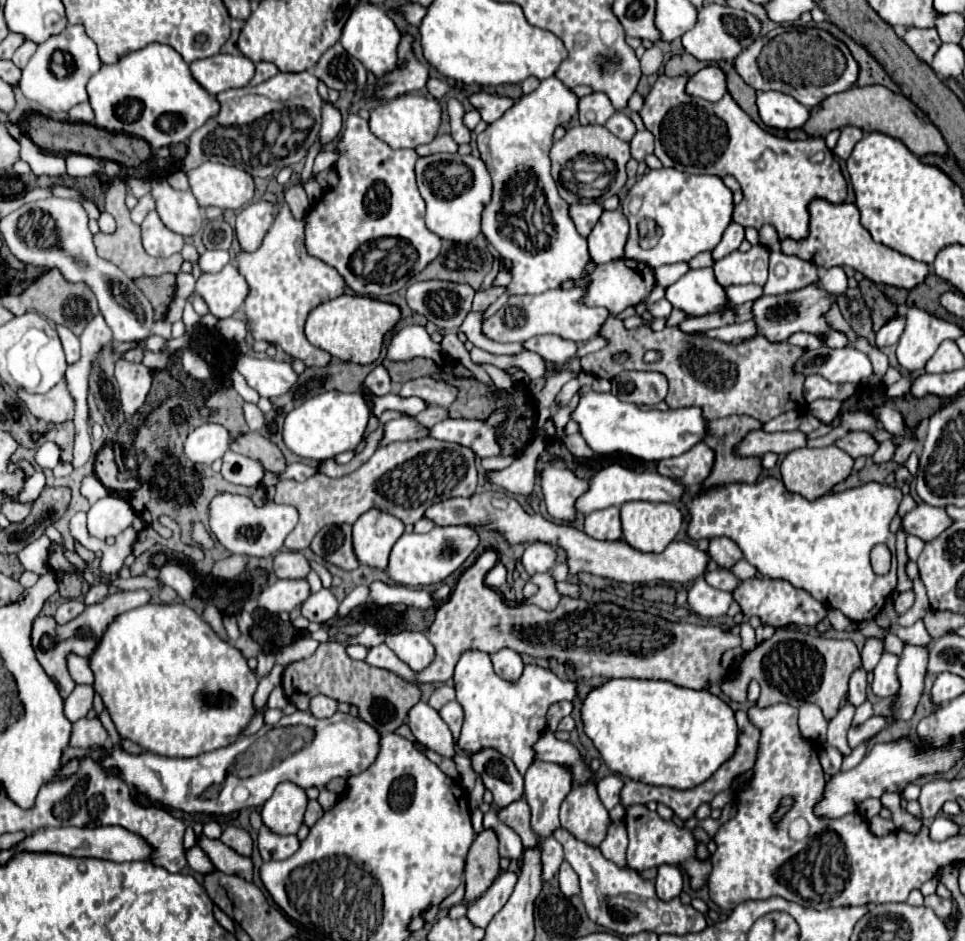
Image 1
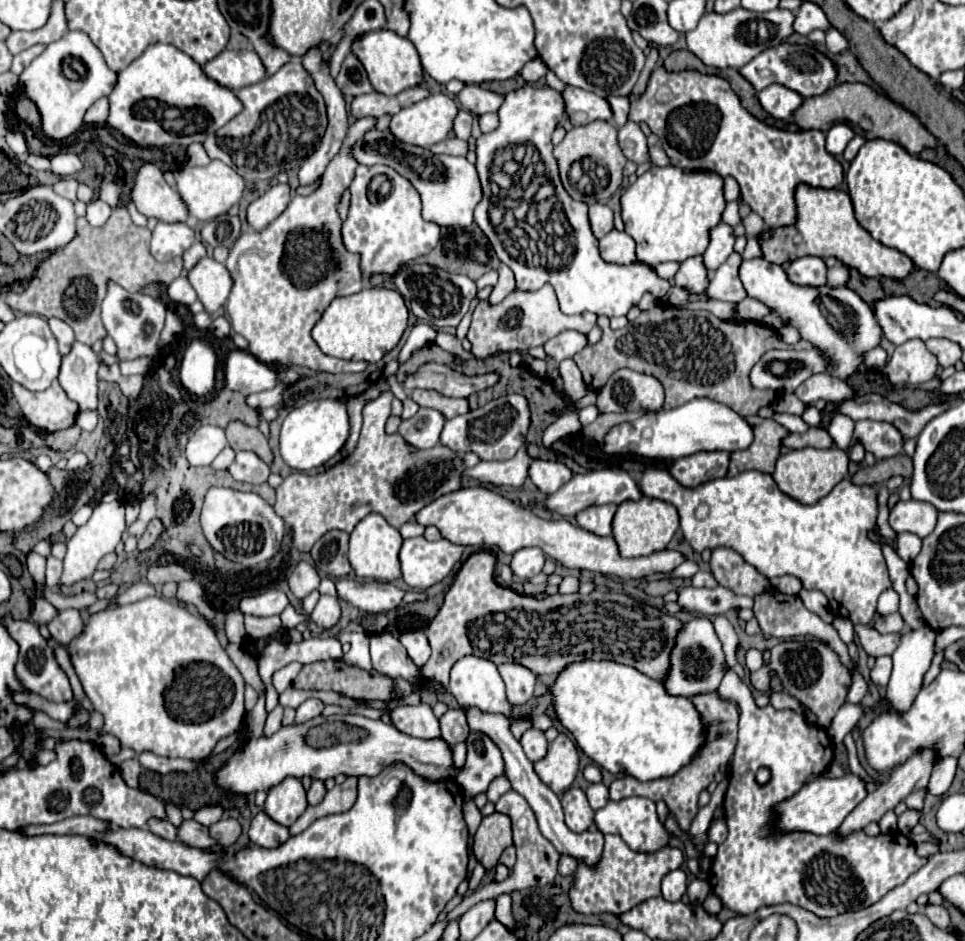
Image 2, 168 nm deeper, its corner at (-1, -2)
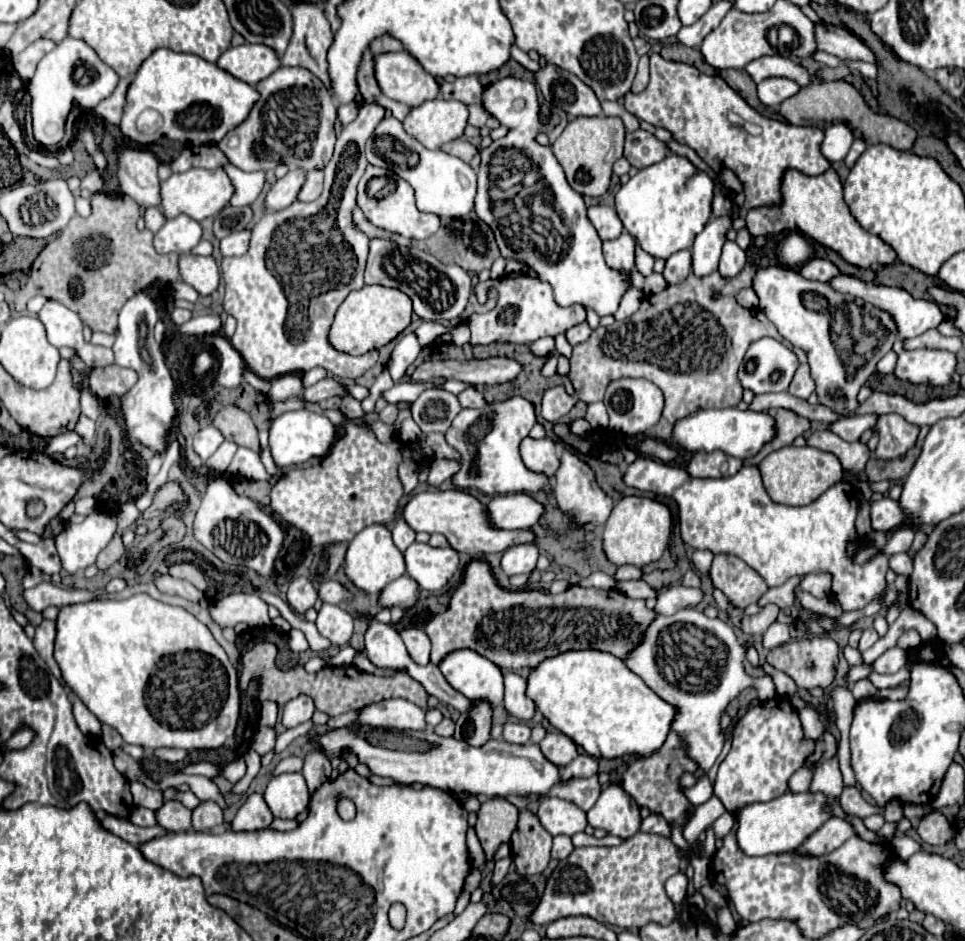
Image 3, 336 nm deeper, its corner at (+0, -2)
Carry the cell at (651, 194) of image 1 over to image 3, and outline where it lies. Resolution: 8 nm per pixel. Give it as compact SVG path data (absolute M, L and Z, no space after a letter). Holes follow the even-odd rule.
M671 154L657 164L641 168L635 176L631 176L631 180L627 184L623 184L619 188L619 192L615 194L615 210L617 210L617 216L623 222L625 230L639 242L639 246L647 254L651 254L653 258L667 260L671 254L691 248L695 236L703 230L703 226L707 224L707 220L711 216L713 194L715 194L715 184L705 172L695 168L687 158Z

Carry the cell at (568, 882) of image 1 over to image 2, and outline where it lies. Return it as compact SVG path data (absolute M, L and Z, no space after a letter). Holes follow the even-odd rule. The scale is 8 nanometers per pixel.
M562 856L560 858L560 866L558 866L558 872L562 874L562 876L574 876L574 872L576 872L576 860L574 858L570 858L570 856Z

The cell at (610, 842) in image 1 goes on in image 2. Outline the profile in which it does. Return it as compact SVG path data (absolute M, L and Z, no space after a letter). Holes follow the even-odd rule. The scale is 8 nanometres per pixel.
M606 834L604 854L602 854L600 864L592 870L584 868L584 864L578 864L574 886L570 890L572 908L582 914L598 914L598 912L622 914L634 908L636 904L640 904L642 900L660 896L664 874L680 868L682 862L684 862L684 856L678 848L666 846L656 854L638 854L638 852L632 852L618 834Z

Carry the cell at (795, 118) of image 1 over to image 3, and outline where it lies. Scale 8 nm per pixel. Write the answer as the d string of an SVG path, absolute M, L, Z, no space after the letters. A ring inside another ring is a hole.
M767 78L763 82L757 84L757 94L759 100L765 106L777 108L783 100L791 98L793 94L799 92L799 84L795 84L795 80L787 80L787 78Z

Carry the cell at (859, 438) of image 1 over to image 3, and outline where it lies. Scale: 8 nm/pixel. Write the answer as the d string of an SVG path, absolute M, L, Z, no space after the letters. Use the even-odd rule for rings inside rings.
M895 414L879 416L875 430L879 432L875 456L883 458L883 460L903 456L909 448L915 446L917 436L919 436L919 426L903 420L903 416L895 416Z

